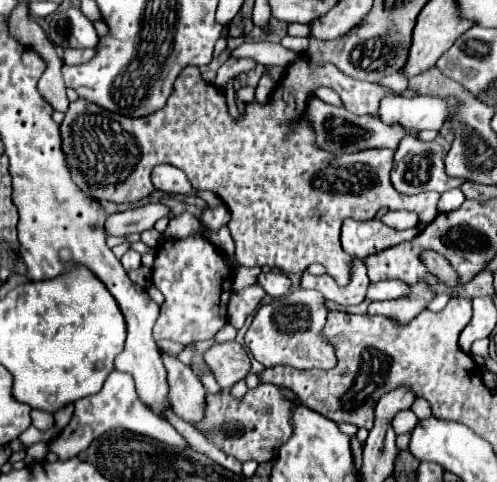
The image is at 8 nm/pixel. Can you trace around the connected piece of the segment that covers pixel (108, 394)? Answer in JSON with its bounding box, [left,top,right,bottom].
[47,370,187,460]

